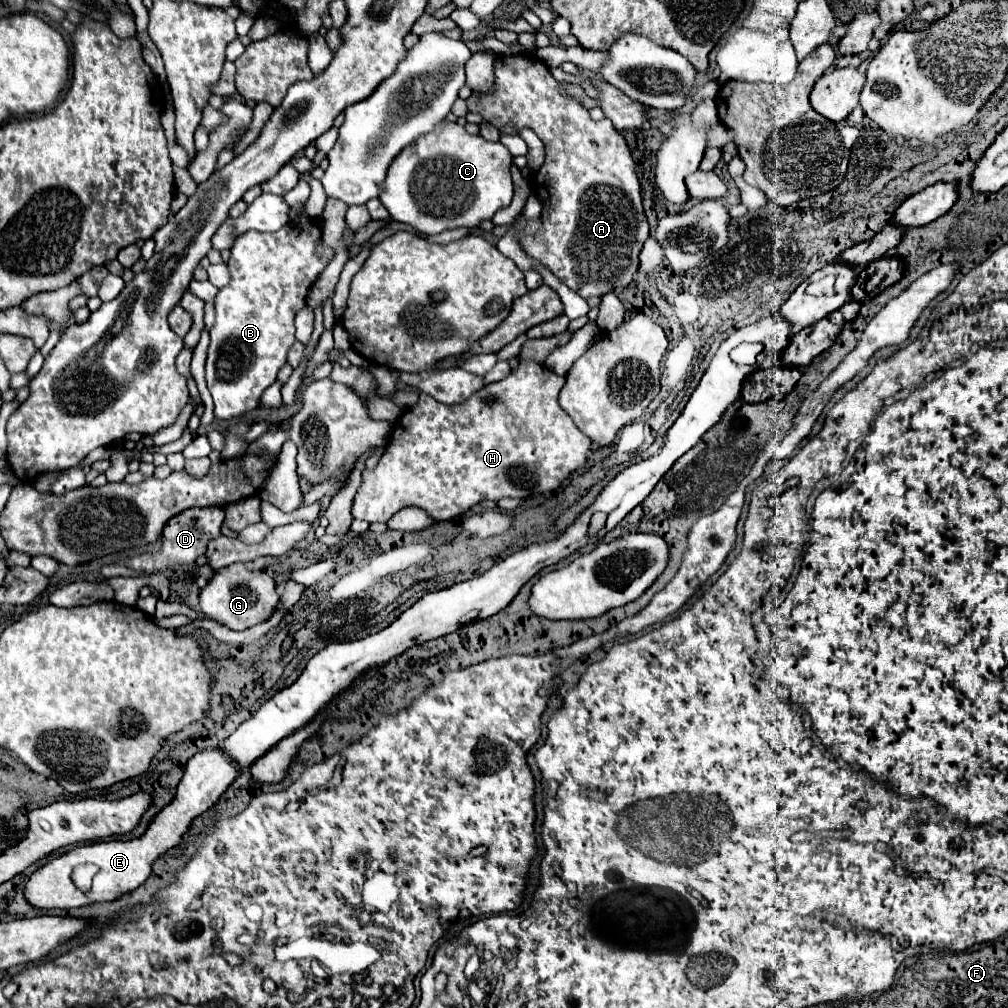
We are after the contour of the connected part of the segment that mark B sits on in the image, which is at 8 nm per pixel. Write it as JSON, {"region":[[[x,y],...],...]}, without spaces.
{"region":[[[315,220],[305,226],[287,224],[273,234],[251,230],[235,240],[231,248],[231,258],[227,262],[231,282],[215,296],[215,324],[211,328],[211,346],[205,364],[207,388],[215,404],[215,418],[231,420],[255,410],[259,406],[261,394],[277,380],[277,372],[285,364],[287,350],[295,340],[295,312],[305,306],[309,288],[327,266],[325,260],[315,256],[317,244],[321,244],[321,228]]]}

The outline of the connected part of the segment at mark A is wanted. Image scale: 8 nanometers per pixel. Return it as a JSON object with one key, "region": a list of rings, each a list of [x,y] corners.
{"region":[[[497,56],[493,72],[493,90],[471,94],[467,98],[469,112],[481,114],[489,124],[499,128],[501,134],[517,134],[523,128],[531,128],[545,144],[545,162],[537,170],[533,182],[533,192],[543,206],[543,226],[535,236],[523,238],[525,252],[547,266],[561,282],[583,298],[603,296],[629,286],[639,270],[639,252],[649,236],[649,224],[643,212],[641,184],[627,142],[613,128],[609,118],[593,122],[587,108],[575,98],[561,94],[559,82],[535,56]]]}

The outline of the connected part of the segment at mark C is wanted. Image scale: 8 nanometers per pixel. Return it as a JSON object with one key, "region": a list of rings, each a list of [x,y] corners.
{"region":[[[439,122],[435,130],[427,132],[405,148],[389,166],[387,178],[381,184],[379,200],[389,210],[395,222],[405,222],[425,234],[441,234],[451,228],[477,228],[483,220],[491,220],[499,208],[507,208],[513,200],[511,154],[501,142],[487,142],[483,136],[473,136],[457,122]]]}

